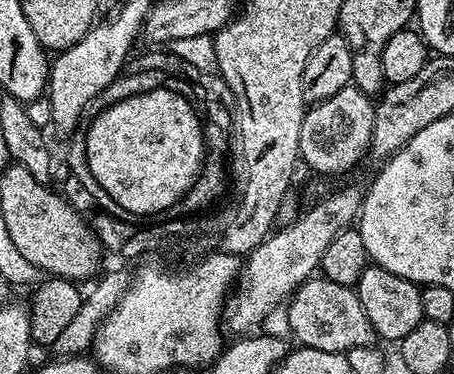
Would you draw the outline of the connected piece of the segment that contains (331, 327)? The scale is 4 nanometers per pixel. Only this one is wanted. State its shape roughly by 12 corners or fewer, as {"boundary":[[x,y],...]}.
{"boundary":[[325,278],[289,297],[290,336],[345,354],[376,340],[357,291]]}

